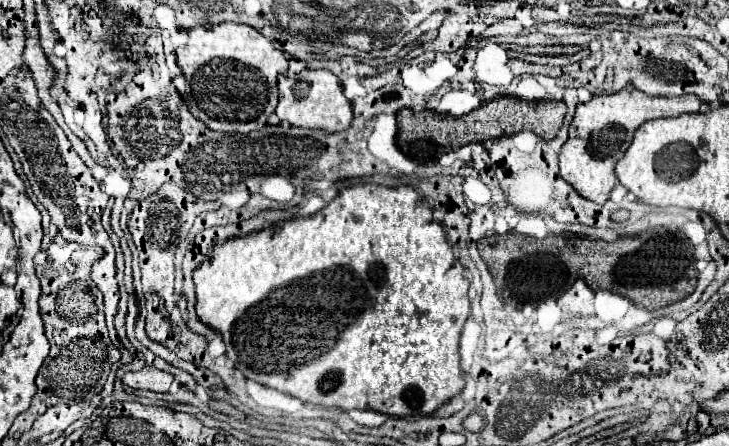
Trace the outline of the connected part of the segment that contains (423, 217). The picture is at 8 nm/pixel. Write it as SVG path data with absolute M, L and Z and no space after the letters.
M359 184L351 188L343 188L339 196L319 210L313 216L285 220L279 226L269 226L261 232L229 238L223 244L215 246L211 256L207 256L201 266L193 274L195 294L197 294L197 314L199 318L223 334L227 344L227 356L235 362L235 366L263 386L277 388L289 396L301 398L311 404L337 406L341 410L377 410L387 416L415 416L415 414L433 414L447 400L461 394L465 388L465 372L461 368L459 354L459 338L465 320L469 318L469 280L463 276L463 266L455 260L451 246L447 244L441 222L433 218L433 208L429 202L411 186L387 188L379 184Z

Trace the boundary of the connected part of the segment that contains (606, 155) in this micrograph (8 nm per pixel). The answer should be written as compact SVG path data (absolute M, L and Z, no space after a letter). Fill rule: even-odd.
M631 84L619 90L617 94L593 96L591 102L577 106L575 118L569 126L569 140L559 152L559 168L563 180L577 188L583 198L593 200L597 204L605 204L617 182L613 168L617 160L621 160L621 156L627 152L635 130L647 120L679 116L683 112L699 112L699 108L701 100L695 94L679 98L657 98L633 88Z

